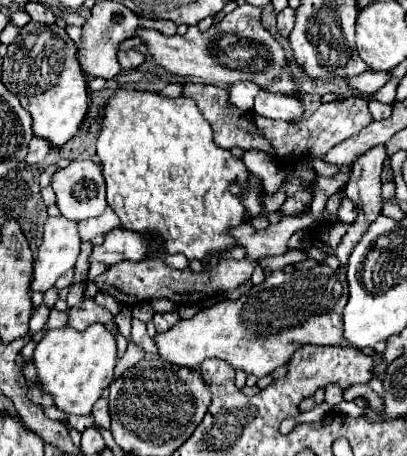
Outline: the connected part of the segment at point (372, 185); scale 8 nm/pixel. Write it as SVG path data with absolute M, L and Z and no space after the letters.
M377 145L377 147L371 147L367 153L363 153L363 155L357 159L357 163L353 165L353 169L351 169L353 175L351 175L349 183L345 185L345 195L347 195L351 201L357 203L359 217L355 219L353 225L349 225L347 233L343 235L339 247L337 247L335 253L333 253L333 255L341 261L341 265L345 265L345 263L349 261L349 255L351 255L353 247L361 241L361 235L365 233L365 227L369 227L369 223L373 223L373 219L377 219L377 215L381 215L381 207L383 207L383 203L381 203L381 169L383 169L383 161L385 161L385 159L387 159L385 147L383 147L383 145Z

